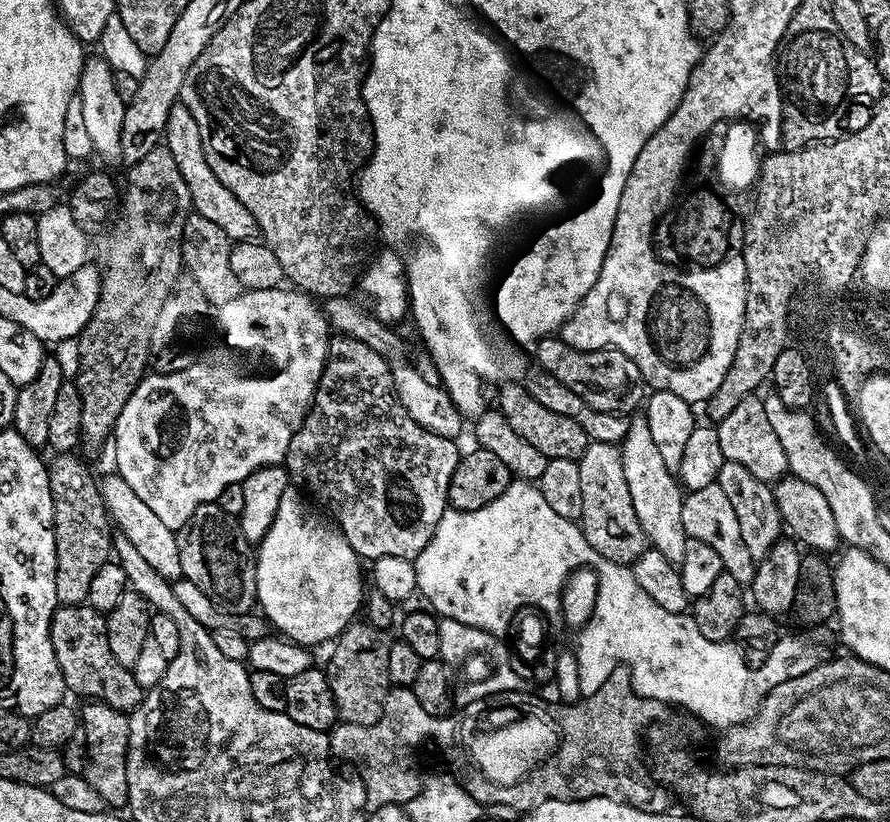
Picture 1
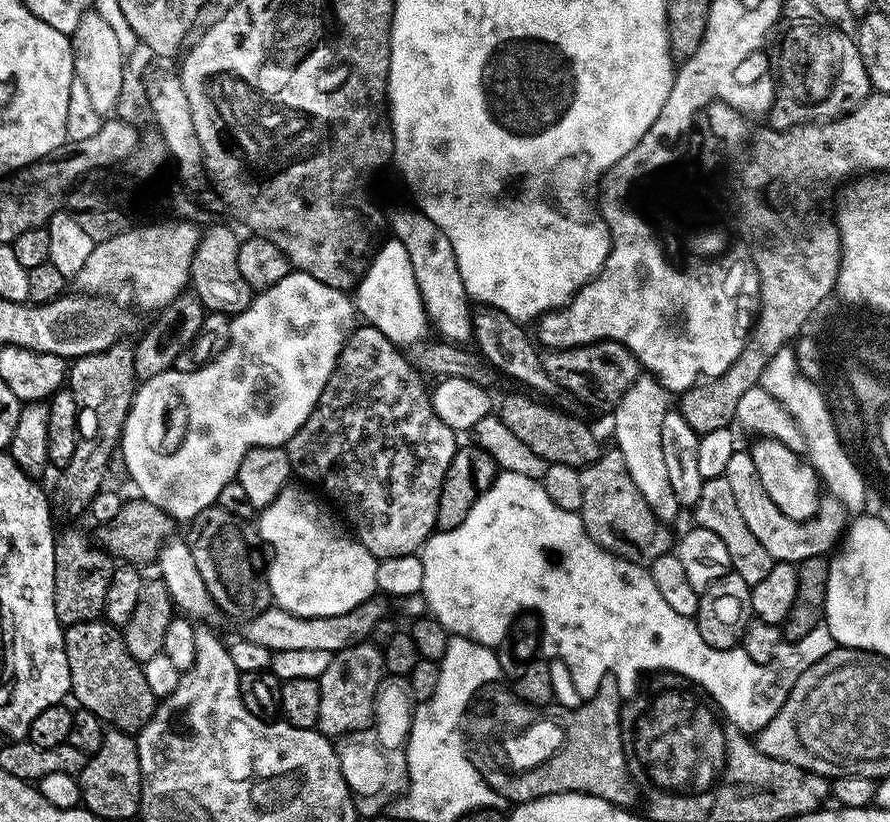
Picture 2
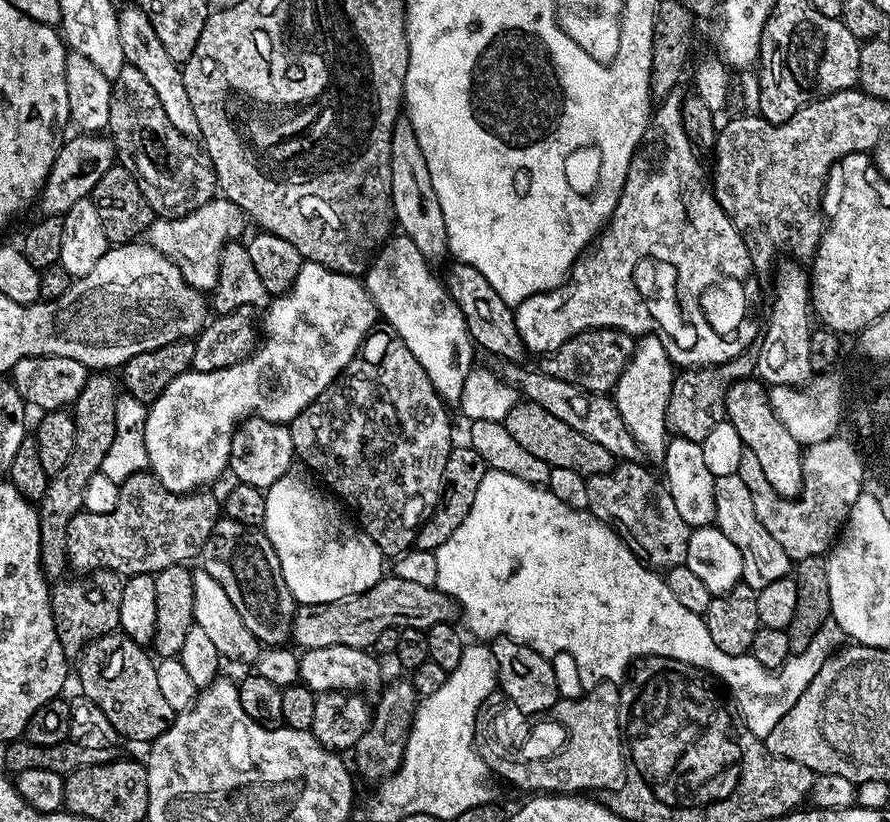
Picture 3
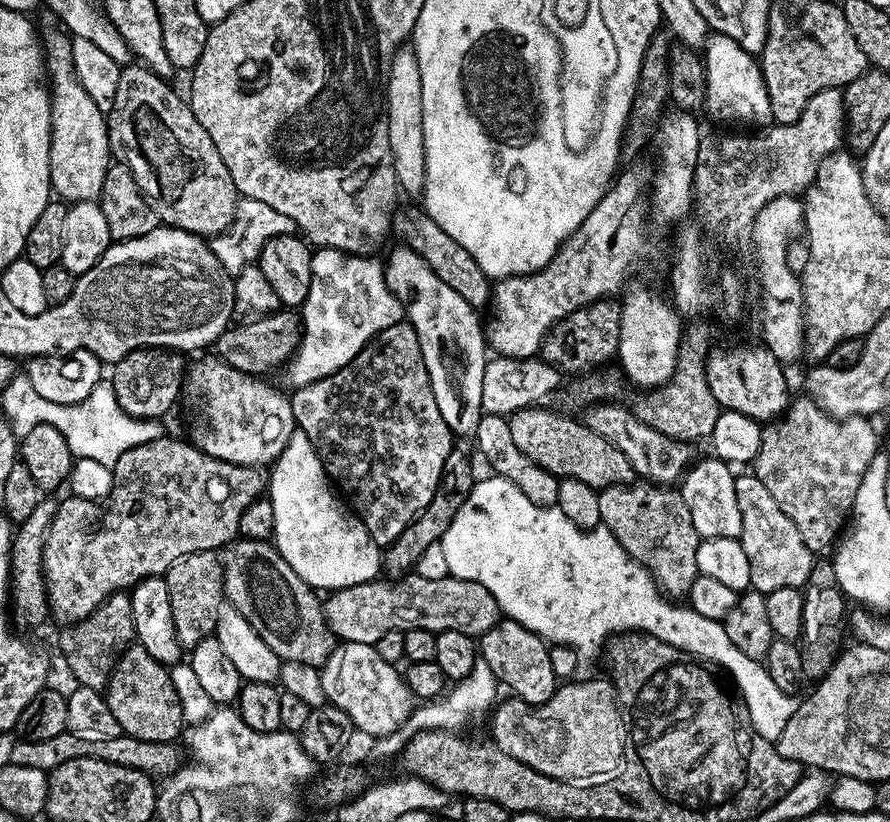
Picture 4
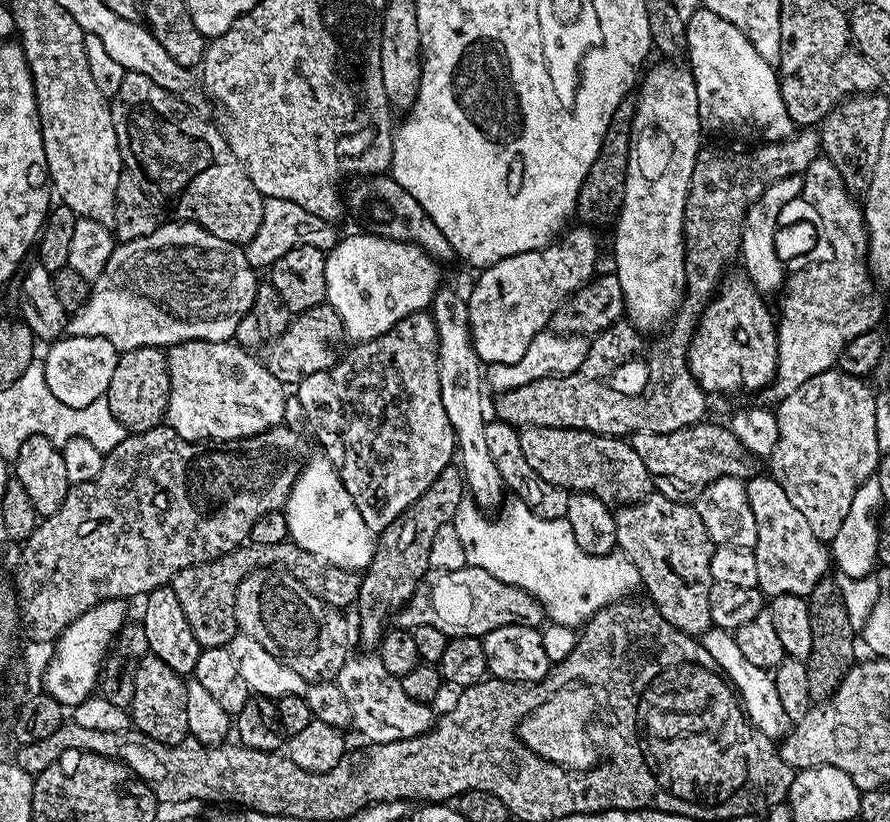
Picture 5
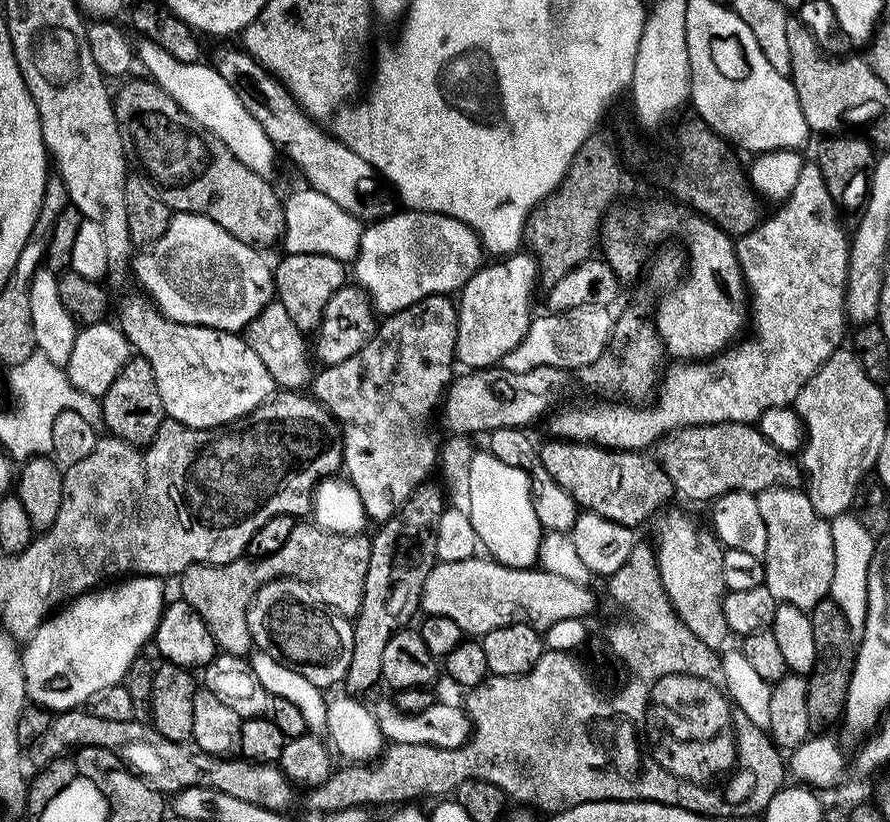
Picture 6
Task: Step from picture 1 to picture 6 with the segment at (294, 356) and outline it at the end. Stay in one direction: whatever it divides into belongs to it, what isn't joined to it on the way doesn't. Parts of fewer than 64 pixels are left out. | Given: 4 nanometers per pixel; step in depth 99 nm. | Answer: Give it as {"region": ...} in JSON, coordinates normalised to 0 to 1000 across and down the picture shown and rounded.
{"region":[[[445,255],[439,263],[415,271],[404,291],[404,303],[398,318],[399,344],[416,361],[416,369],[424,381],[451,380],[481,360],[498,360],[511,356],[542,324],[539,316],[542,293],[530,279],[518,268],[496,258],[475,255]]]}

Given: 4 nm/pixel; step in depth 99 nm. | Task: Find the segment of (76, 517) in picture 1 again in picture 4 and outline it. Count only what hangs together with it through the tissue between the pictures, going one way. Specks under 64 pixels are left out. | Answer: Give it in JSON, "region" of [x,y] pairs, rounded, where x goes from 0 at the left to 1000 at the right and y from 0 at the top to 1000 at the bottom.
{"region":[[[138,719],[120,725],[100,749],[66,766],[67,793],[72,797],[73,810],[85,826],[84,831],[97,837],[116,838],[131,803],[135,802],[136,793],[153,776],[147,724]]]}

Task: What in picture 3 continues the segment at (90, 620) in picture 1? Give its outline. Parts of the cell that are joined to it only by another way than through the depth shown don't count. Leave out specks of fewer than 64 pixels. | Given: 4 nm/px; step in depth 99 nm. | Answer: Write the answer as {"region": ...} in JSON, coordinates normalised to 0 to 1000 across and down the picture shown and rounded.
{"region":[[[131,766],[121,774],[104,779],[88,799],[90,807],[90,837],[93,850],[103,852],[124,873],[124,883],[128,883],[131,897],[144,900],[176,900],[193,882],[200,867],[187,855],[182,838],[178,835],[178,820],[172,799],[165,798],[163,790]]]}

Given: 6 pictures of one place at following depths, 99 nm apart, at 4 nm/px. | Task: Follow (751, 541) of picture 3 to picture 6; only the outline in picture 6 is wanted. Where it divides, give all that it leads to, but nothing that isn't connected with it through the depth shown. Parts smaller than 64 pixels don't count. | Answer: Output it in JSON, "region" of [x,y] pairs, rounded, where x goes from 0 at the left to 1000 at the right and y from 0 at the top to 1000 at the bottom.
{"region":[[[873,592],[867,595],[861,595],[860,599],[853,600],[849,603],[852,611],[852,620],[856,624],[856,635],[861,635],[861,674],[858,675],[858,709],[857,714],[865,718],[865,723],[878,735],[891,735],[898,740],[910,742],[919,732],[924,732],[934,718],[934,704],[937,700],[937,656],[934,653],[934,636],[927,629],[920,628],[915,620],[915,616],[910,611],[907,597],[896,596],[893,592]]]}

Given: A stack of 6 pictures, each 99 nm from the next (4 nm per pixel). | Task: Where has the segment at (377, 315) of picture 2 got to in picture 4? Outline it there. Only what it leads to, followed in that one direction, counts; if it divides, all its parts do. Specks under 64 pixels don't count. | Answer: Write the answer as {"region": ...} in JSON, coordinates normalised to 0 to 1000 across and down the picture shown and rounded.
{"region":[[[445,299],[445,303],[437,309],[436,316],[434,315],[434,325],[431,328],[431,337],[436,344],[436,349],[442,355],[448,358],[451,361],[457,363],[457,360],[464,360],[463,371],[457,371],[456,375],[456,389],[457,393],[463,395],[463,400],[470,406],[470,416],[474,421],[474,436],[479,440],[479,455],[483,460],[483,474],[488,474],[488,489],[492,489],[492,504],[497,504],[497,513],[501,513],[503,522],[508,524],[509,532],[517,533],[517,530],[526,530],[526,533],[534,532],[535,519],[539,512],[540,505],[544,501],[542,494],[542,455],[544,454],[544,446],[548,443],[549,434],[544,433],[544,423],[546,428],[546,399],[537,386],[536,376],[528,372],[528,367],[524,367],[524,363],[519,363],[519,358],[515,358],[515,353],[506,353],[506,348],[501,348],[501,343],[497,343],[497,338],[492,338],[492,333],[488,333],[488,328],[483,328],[481,320],[473,314],[470,309],[465,309],[465,304],[453,299]]]}

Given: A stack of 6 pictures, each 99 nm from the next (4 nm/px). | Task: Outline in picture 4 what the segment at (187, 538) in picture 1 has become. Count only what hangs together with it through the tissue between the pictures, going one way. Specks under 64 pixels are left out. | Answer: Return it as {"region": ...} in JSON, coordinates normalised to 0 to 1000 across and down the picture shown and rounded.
{"region":[[[273,655],[266,656],[264,659],[255,663],[254,673],[251,678],[249,685],[252,689],[252,723],[255,734],[263,737],[263,742],[267,742],[267,747],[272,747],[272,752],[276,752],[276,757],[281,757],[281,762],[290,771],[290,776],[294,776],[294,781],[299,781],[299,786],[303,786],[303,791],[308,791],[308,796],[316,805],[333,805],[344,807],[349,811],[358,814],[371,800],[371,796],[376,791],[380,782],[378,773],[371,766],[371,762],[364,751],[364,741],[362,738],[361,726],[352,718],[344,708],[339,708],[339,703],[335,703],[335,698],[330,698],[330,693],[326,693],[326,689],[316,679],[315,670],[310,668],[304,661],[296,657],[275,657]]]}

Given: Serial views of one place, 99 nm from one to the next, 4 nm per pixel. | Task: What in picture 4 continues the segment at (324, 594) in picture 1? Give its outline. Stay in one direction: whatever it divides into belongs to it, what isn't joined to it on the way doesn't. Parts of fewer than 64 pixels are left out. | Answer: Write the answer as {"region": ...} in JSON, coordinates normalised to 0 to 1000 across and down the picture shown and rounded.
{"region":[[[336,523],[326,528],[326,538],[321,538],[321,547],[304,566],[303,578],[299,584],[299,603],[308,616],[308,665],[315,676],[352,718],[369,715],[376,718],[389,713],[413,710],[424,704],[429,696],[429,667],[420,661],[411,640],[394,617],[380,602],[379,595],[364,573],[364,563],[353,547],[348,533]]]}

